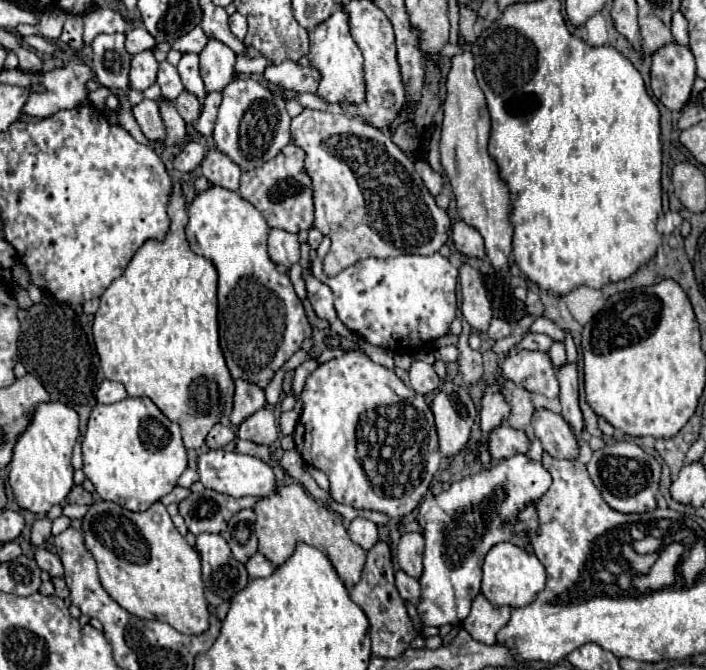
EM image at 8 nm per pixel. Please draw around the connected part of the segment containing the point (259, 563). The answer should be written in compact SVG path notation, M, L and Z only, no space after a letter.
M259 552L247 560L245 568L249 572L249 578L265 578L265 576L271 576L275 572L275 566Z

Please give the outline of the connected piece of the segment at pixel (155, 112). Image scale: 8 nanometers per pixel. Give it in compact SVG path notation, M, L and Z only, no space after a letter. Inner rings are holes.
M143 98L143 102L133 106L133 116L135 116L137 124L141 126L143 134L149 140L157 140L159 144L163 144L165 128L163 128L163 118L161 118L161 112L159 112L159 102L157 100Z

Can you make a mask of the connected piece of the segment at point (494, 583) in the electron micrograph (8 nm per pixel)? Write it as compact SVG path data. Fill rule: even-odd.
M501 542L493 546L483 562L483 586L481 594L495 606L511 606L511 608L521 608L531 604L535 596L545 588L545 568L537 560L533 552L527 552L519 548L513 542Z

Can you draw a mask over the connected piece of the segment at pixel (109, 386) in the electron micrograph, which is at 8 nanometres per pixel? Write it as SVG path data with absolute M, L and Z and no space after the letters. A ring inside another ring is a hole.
M103 380L99 390L97 390L97 402L99 404L113 404L127 398L127 390L121 382L111 382L111 380Z

